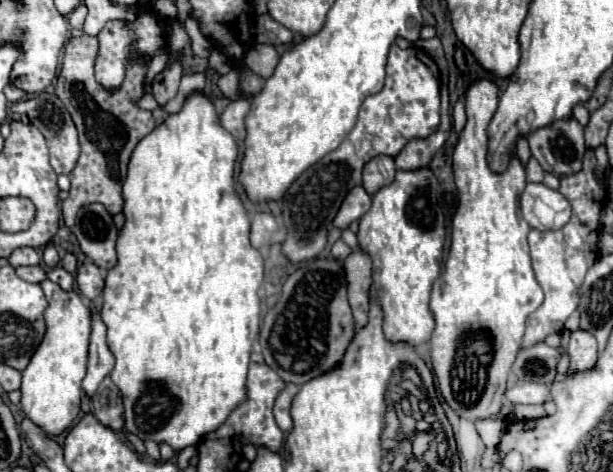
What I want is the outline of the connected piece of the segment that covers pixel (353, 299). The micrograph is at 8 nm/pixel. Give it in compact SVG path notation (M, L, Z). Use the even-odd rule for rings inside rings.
M355 250L345 258L345 274L349 288L349 304L353 310L353 318L359 328L367 324L369 302L371 302L371 260L365 252Z

